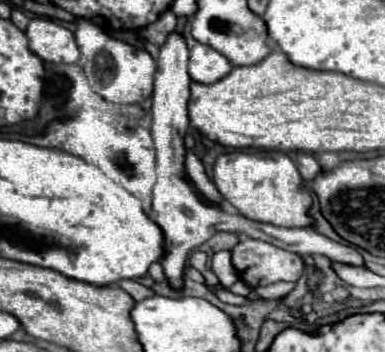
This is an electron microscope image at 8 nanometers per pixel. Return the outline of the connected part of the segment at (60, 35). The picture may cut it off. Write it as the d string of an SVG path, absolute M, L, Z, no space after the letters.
M36 17L28 23L26 29L30 51L40 59L50 63L76 63L80 57L80 49L76 45L74 33L66 27L56 25L50 19Z

